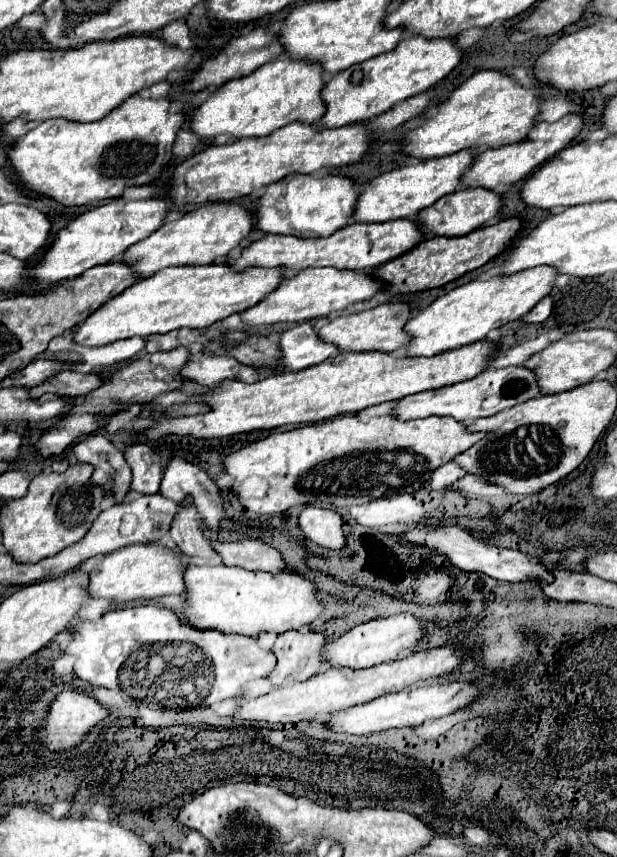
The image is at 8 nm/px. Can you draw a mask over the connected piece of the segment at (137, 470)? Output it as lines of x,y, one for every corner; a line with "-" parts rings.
146,444
128,446
124,456
132,468
132,490
140,494
158,494
164,472
160,456
154,454

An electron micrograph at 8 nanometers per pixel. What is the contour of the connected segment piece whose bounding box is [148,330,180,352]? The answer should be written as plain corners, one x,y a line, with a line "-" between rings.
172,330
172,332
168,332
168,334
150,336
148,340
156,340
156,342
160,342
160,350
164,350
164,352
174,350
174,348
180,346
180,344
178,344
178,332
176,332
176,330

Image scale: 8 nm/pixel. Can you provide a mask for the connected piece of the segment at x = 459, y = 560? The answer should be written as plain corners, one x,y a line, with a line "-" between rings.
438,526
438,528
412,528
408,534
402,536
404,540
410,540
414,544
426,546
434,554
446,556
456,568
464,572
482,572
490,578
496,578
500,582
534,582
534,580
544,580
544,582
554,582
554,574
542,564
540,556
532,558
526,556
524,552
508,550
508,548
498,548
492,544
484,544
478,538
474,538
470,532
458,528
458,526

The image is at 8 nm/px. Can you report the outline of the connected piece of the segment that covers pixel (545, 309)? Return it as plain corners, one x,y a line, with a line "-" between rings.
544,296
544,298
522,318
522,322
524,322
524,324
540,324
540,322
544,322
544,320
550,316
550,312
552,312
552,298
550,298
550,296

